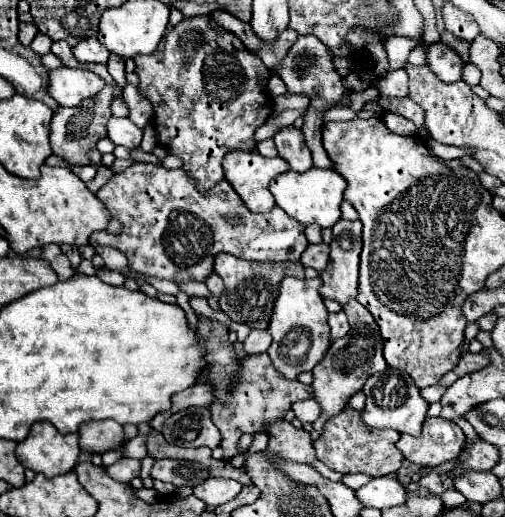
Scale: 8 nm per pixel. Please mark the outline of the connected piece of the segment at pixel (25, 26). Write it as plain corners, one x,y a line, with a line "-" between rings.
19,23
19,41
23,45
29,45
35,35
37,35
37,27
33,23

